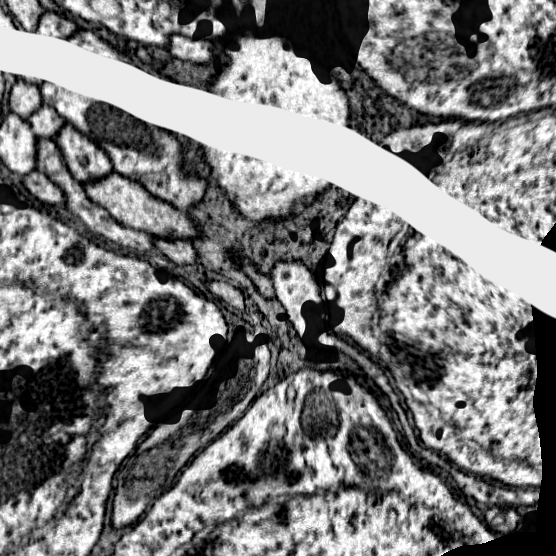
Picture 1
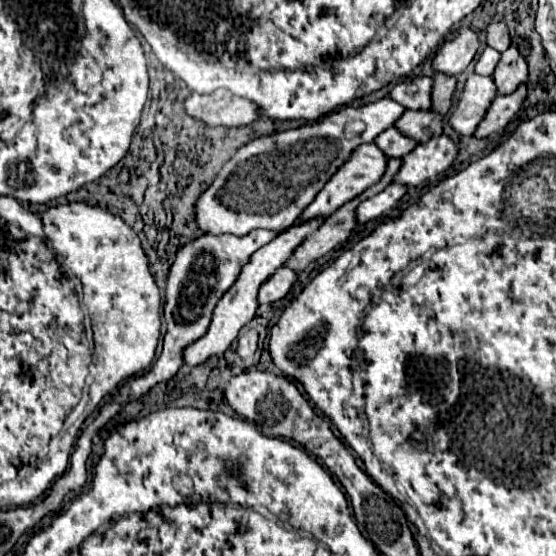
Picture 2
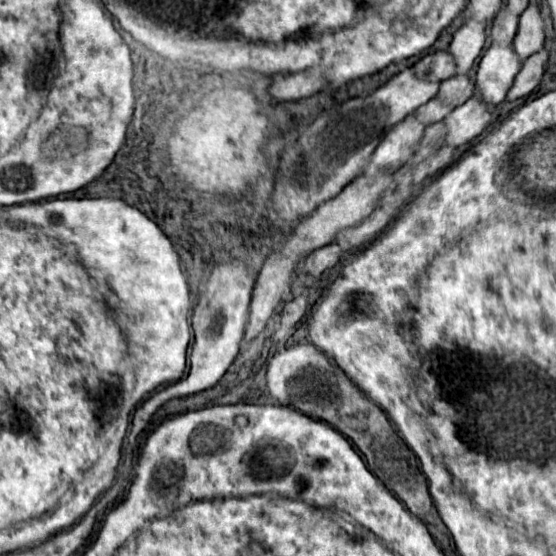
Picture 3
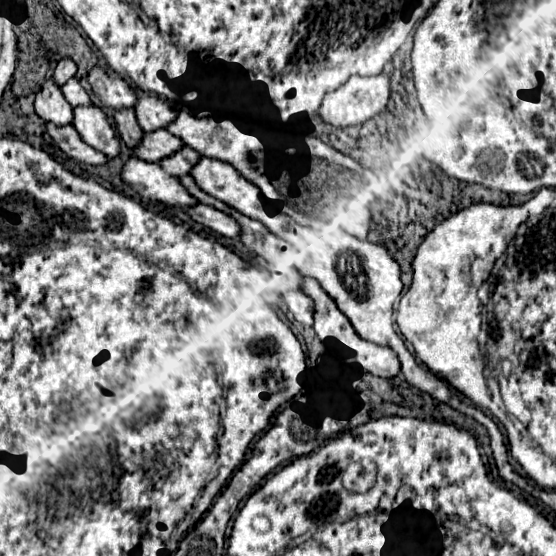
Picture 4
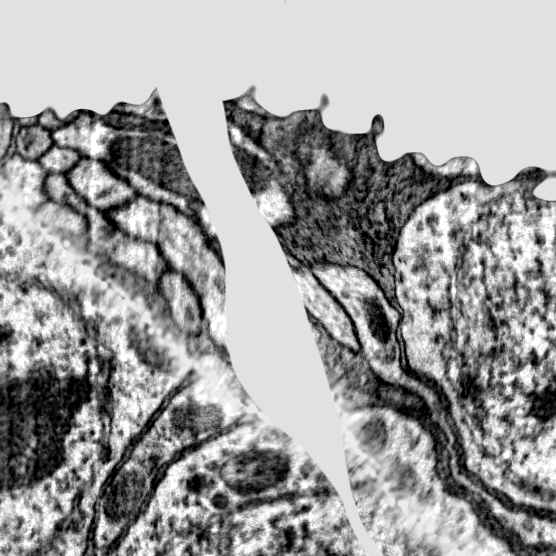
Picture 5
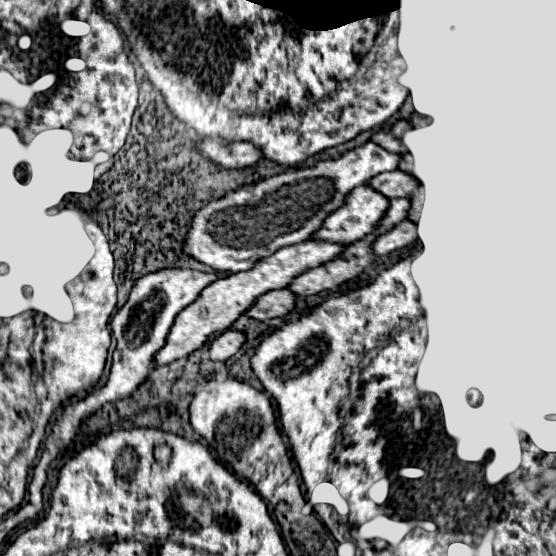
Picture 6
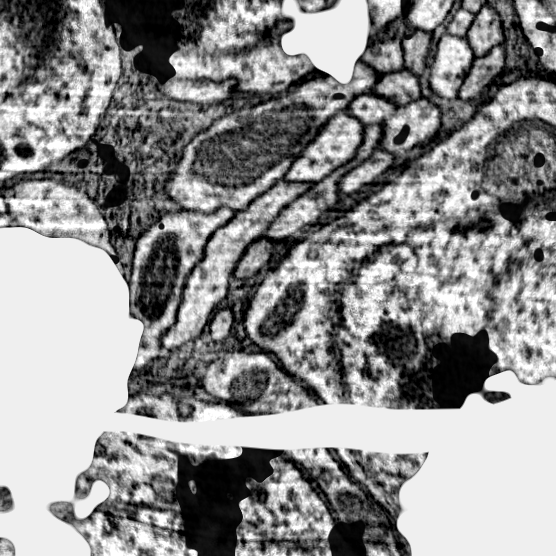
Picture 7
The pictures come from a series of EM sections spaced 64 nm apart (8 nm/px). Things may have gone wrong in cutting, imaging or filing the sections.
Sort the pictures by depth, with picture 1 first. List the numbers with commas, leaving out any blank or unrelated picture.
1, 3, 5, 6, 7, 2, 4

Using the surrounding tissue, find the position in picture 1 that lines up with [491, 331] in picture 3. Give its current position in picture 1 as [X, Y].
[14, 356]

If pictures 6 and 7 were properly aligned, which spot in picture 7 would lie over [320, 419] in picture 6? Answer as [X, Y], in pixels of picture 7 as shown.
[324, 350]

